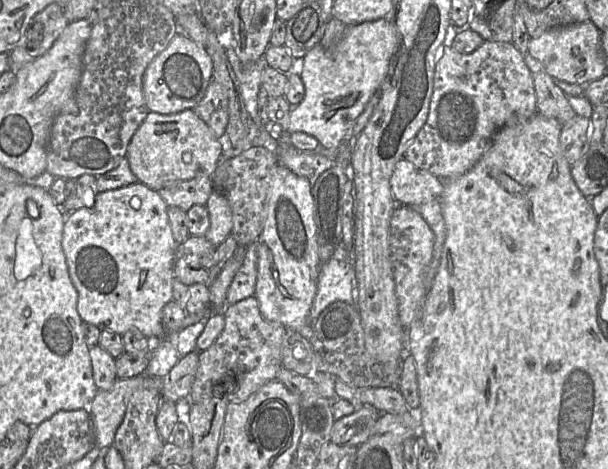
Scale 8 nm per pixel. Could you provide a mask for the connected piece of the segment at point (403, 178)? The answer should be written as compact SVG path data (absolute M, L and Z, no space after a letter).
M402 158L395 165L390 187L398 204L420 206L440 198L444 181Z

